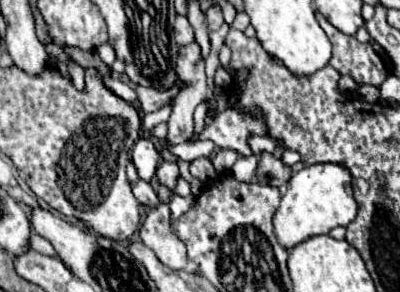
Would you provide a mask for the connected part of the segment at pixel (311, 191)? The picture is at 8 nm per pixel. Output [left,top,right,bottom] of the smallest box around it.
[273,163,357,249]

